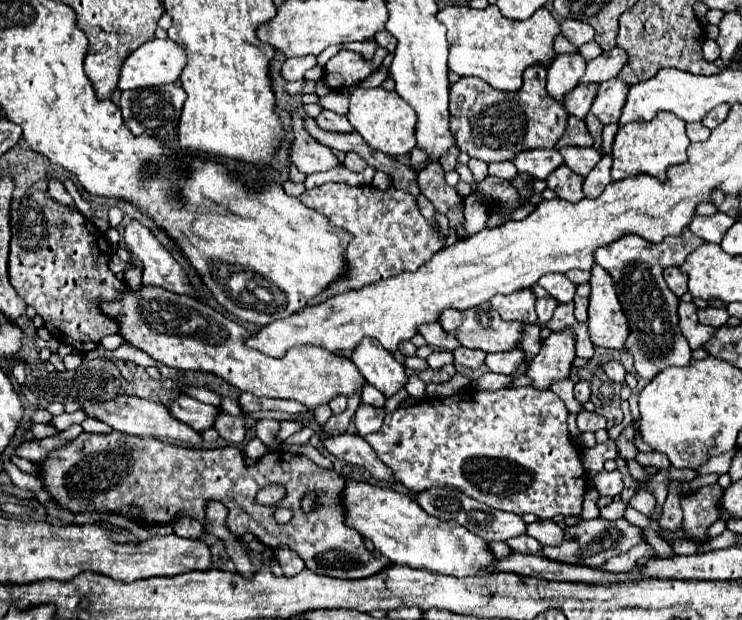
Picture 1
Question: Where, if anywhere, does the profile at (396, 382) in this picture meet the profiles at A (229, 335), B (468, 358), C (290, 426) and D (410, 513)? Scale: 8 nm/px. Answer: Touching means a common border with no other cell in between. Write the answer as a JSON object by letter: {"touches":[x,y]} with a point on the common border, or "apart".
{"A":{"touches":[357,368]},"B":"apart","C":"apart","D":"apart"}

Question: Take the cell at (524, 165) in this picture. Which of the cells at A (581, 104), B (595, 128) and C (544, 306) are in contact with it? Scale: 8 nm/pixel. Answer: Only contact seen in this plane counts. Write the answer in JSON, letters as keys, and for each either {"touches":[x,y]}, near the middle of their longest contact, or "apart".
{"A":"apart","B":"apart","C":"apart"}

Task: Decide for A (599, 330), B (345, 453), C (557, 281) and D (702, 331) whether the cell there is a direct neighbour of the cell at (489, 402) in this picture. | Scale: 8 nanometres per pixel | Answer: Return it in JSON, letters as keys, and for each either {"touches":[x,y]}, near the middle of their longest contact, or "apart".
{"A":"apart","B":{"touches":[381,459]},"C":"apart","D":"apart"}

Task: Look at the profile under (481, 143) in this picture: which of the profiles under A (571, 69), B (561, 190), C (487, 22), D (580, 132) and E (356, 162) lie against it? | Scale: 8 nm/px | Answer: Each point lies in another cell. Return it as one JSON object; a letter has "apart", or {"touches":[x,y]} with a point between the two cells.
{"A":{"touches":[546,88]},"B":"apart","C":{"touches":[503,89]},"D":{"touches":[563,133]},"E":"apart"}

